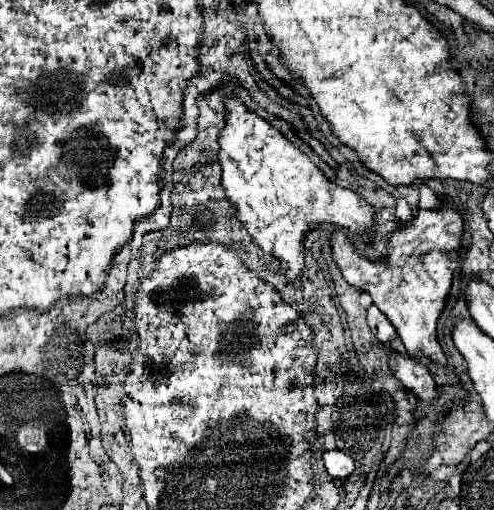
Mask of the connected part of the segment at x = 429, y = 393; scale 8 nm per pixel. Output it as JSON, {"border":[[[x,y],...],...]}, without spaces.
{"border":[[[443,202],[439,210],[417,210],[413,222],[409,226],[401,226],[399,230],[393,232],[391,240],[389,240],[389,260],[387,262],[371,262],[359,256],[359,252],[355,250],[355,246],[351,244],[351,240],[345,234],[333,234],[331,236],[331,248],[333,248],[333,258],[343,274],[343,278],[357,290],[369,292],[373,298],[373,304],[389,318],[389,322],[395,326],[407,354],[397,354],[393,352],[389,356],[389,366],[395,374],[395,378],[401,382],[401,386],[409,392],[413,392],[419,400],[423,402],[433,402],[437,398],[437,388],[435,388],[435,380],[429,374],[429,370],[425,368],[425,364],[417,358],[427,358],[433,364],[447,364],[445,352],[441,350],[439,342],[437,342],[437,320],[445,308],[449,290],[451,290],[451,282],[453,282],[453,274],[457,270],[459,262],[459,250],[461,250],[461,234],[463,234],[463,220],[461,216],[447,204]]]}

